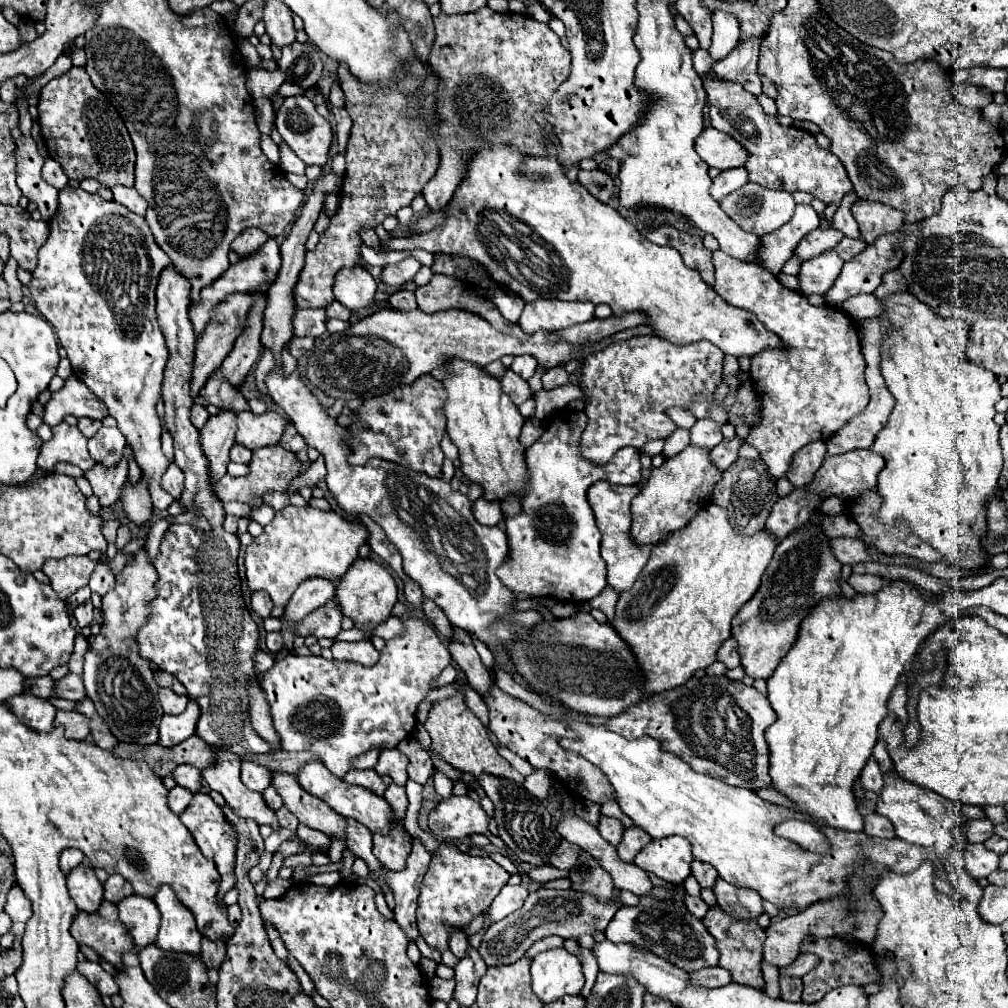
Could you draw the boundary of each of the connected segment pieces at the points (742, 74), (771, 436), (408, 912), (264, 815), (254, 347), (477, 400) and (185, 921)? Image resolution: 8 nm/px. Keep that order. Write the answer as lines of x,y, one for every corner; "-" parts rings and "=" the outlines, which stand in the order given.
750,37
746,41
740,41
730,55
720,59
710,73
716,77
736,81
740,83
748,93
752,95
762,95
762,83
758,79
758,57
760,57
760,47
762,47
762,37
=
720,249
714,251
712,263
714,263
714,267
716,267
716,285
714,285
716,293
718,293
724,301
728,301
730,305
754,313
754,315
758,317
758,321
762,321
768,331
772,331
774,335
778,335
778,337
782,339
784,349
770,349
770,351
764,351
764,353
756,353
756,355
752,357
750,379
752,379
752,383
754,383
754,389
756,389
758,399
762,399
762,405
760,405
760,421
758,421
758,425
754,425
754,427
750,429
750,433
748,433
748,437
746,437
746,443
752,445
752,447
756,447
756,449
760,451
764,463
768,465
768,471
770,471
774,477
784,477
786,469
790,467
792,455
794,455
798,449
802,449
804,445
808,445
808,443
812,443
812,441
828,441
828,439
832,439
836,431
840,431
852,417
860,415
862,409
866,409
868,403
870,403
868,385
866,385
866,381
864,381
864,367
866,367
866,361
864,361
864,355
862,355
862,347
860,347
860,337
858,337
856,321
854,321
854,317
850,317
850,315
848,315
846,311
842,311
840,307
834,309
834,307
830,307
830,305
822,305
822,307
810,305
802,293
784,287
784,285
776,279
776,275
772,275
768,269
764,269
764,267
760,267
760,265
746,265
746,263
742,263
742,261
734,261
734,257
726,255
726,253
720,251
=
414,839
406,869
400,873
384,873
384,877
378,875
378,881
390,881
390,889
394,889
394,899
398,901
398,909
394,909
396,923
402,923
402,929
406,929
406,935
410,937
410,941
418,937
416,901
420,895
420,883
426,875
430,859
432,855
426,851
426,847
418,839
=
218,749
218,763
202,771
204,781
210,789
224,795
228,807
238,813
238,817
254,819
258,825
268,825
272,831
280,831
280,823
276,811
268,807
262,793
250,791
240,777
240,759
238,755
228,755
226,751
=
256,293
254,297
262,297
262,305
258,305
258,309
254,309
254,313
250,313
248,321
250,325
246,327
246,333
242,333
232,351
228,353
228,357
224,359
220,371
222,375
228,379
230,385
238,387
244,383
250,367
258,361
260,357
260,331
262,331
262,309
266,307
266,297
264,293
=
450,359
442,363
448,373
442,379
442,385
448,393
448,399
442,407
446,417
446,431
454,445
460,449
462,471
470,481
476,481
484,487
486,497
504,499
508,493
520,493
526,483
526,463
524,447
520,447
518,437
524,425
524,417
512,399
502,391
500,379
486,371
478,363
464,359
=
160,885
154,895
154,903
162,913
162,925
156,937
156,945
164,951
200,953
202,935
196,927
196,919
188,907
180,903
170,885

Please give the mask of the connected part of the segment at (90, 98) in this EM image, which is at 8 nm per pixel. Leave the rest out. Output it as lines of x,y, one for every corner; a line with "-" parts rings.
72,67
68,73
46,83
40,91
42,139
48,155
58,161
68,179
96,179
104,187
134,185
134,145
124,121
110,101
92,85
84,67

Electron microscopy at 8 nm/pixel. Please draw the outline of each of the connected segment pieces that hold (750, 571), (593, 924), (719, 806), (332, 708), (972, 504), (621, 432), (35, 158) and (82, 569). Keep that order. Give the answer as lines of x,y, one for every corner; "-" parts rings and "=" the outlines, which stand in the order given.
712,503
700,509
684,529
668,533
668,537
652,549
650,561
634,583
634,589
630,589
630,593
620,593
616,619
612,623
618,635
622,635
634,653
638,653
642,669
646,669
646,695
682,685
696,669
706,669
716,661
720,645
732,635
734,615
760,587
776,547
778,539
766,529
760,529
754,535
742,535
742,529
730,521
726,509
=
538,889
528,895
526,903
520,911
514,911
510,917
490,925
484,931
484,937
480,941
478,953
482,955
484,963
488,967
492,965
512,965
516,963
538,939
544,939
548,935
560,935
564,939
578,939
580,935
594,931
604,931
614,913
620,909
620,901
610,901
606,905
598,905
594,897
586,897
582,893
574,891
554,891
554,889
=
564,705
560,707
560,721
578,735
578,739
562,737
560,745
600,767
600,771
610,779
616,803
638,827
654,839
668,835
686,837
692,843
694,859
710,863
728,883
758,891
762,899
790,911
790,915
814,901
846,893
846,879
854,873
856,857
872,861
872,867
864,869
864,881
870,889
884,869
910,873
910,867
916,867
916,863
926,859
926,849
902,839
876,839
866,833
850,833
832,827
824,827
832,845
830,853
818,855
800,849
796,843
782,839
772,831
774,825
784,819
806,819
800,813
772,805
750,789
730,787
720,779
696,773
674,753
664,751
652,737
626,739
610,731
608,725
592,725
586,719
576,719
572,709
=
410,615
402,623
402,635
386,641
384,649
380,651
378,663
372,667
356,661
324,659
322,655
288,655
276,661
270,671
260,675
260,687
266,693
274,729
284,751
310,751
328,767
332,775
344,777
350,769
354,769
352,763
362,753
370,749
394,749
402,739
414,733
414,727
418,723
416,709
428,695
432,679
436,679
440,671
452,663
452,657
446,643
438,637
434,627
426,619
=
910,293
890,295
882,299
882,303
882,317
890,317
894,331
888,333
882,343
880,371
896,405
888,423
870,447
872,453
882,455
886,461
886,467
878,473
876,493
882,497
882,505
876,511
876,517
890,527
906,523
910,533
932,545
944,557
944,563
956,567
960,575
980,575
982,569
988,567
988,553
982,547
982,539
986,537
986,511
990,497
1000,491
1000,425
994,423
994,405
1002,399
1000,383
994,373
968,361
968,325
962,319
938,317
=
632,337
628,341
616,341
606,349
594,353
582,363
582,389
588,395
586,401
586,415
588,427
580,437
580,455
594,465
606,465
618,449
622,447
642,447
654,439
666,439
674,429
674,421
668,419
668,407
684,407
688,409
690,403
698,395
713,397
714,389
718,385
718,377
722,377
722,359
724,353
708,343
698,341
690,345
674,345
662,337
=
20,137
16,143
16,163
18,163
18,187
22,195
36,203
44,221
50,221
58,209
58,189
42,179
44,157
40,155
32,137
=
64,557
64,559
50,559
42,567
42,573
50,579
50,585
54,593
66,601
72,593
76,593
80,587
86,587
90,581
90,575
94,573
98,561
92,561
90,557

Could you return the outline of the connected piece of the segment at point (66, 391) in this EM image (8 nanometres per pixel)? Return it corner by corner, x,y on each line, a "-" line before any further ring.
72,375
66,379
64,387
52,393
50,401
44,405
44,423
58,425
64,415
74,417
90,417
90,419
104,419
108,417
106,405
86,387
82,381

